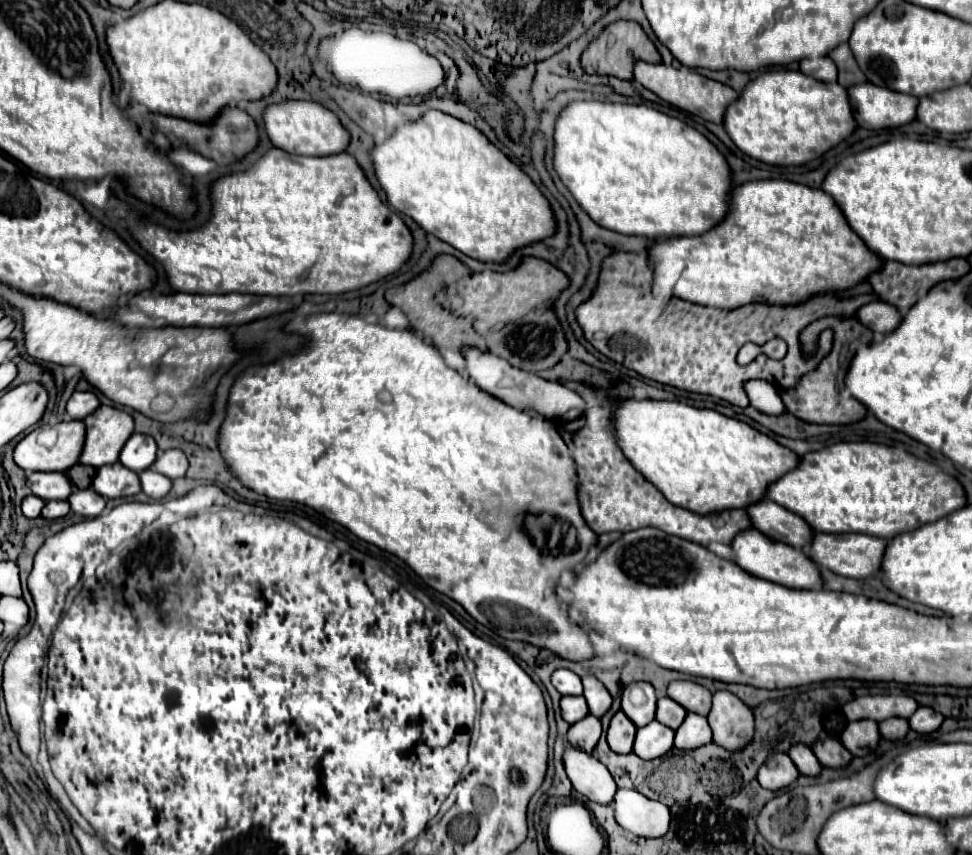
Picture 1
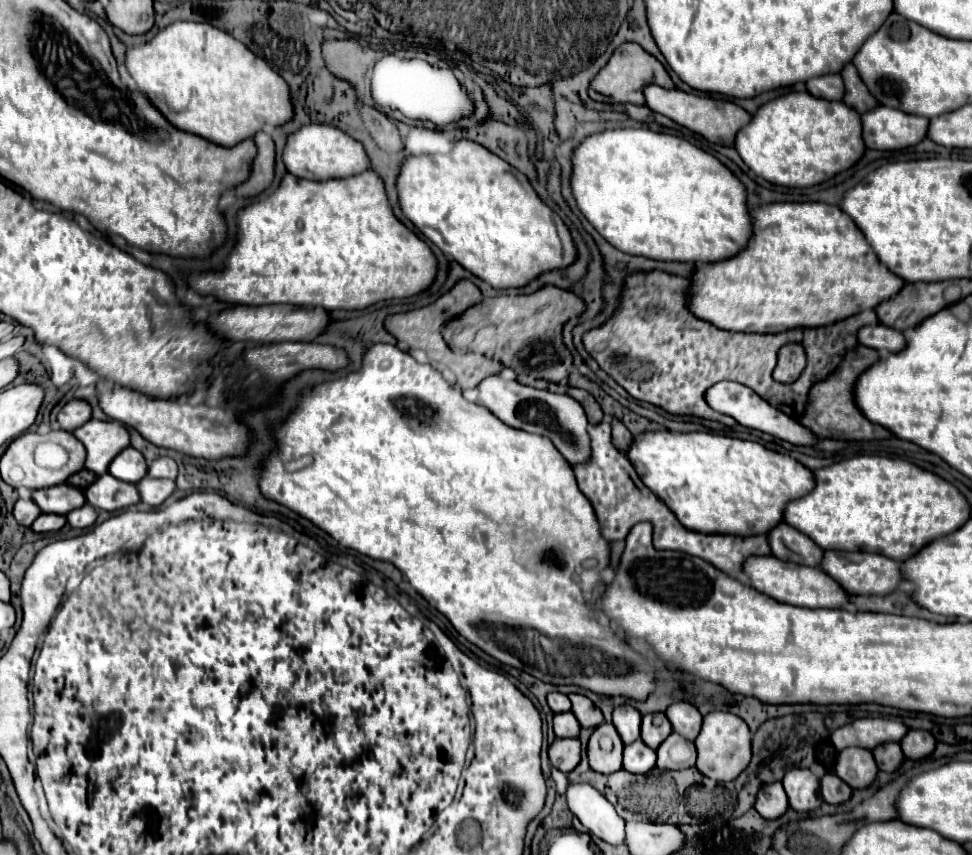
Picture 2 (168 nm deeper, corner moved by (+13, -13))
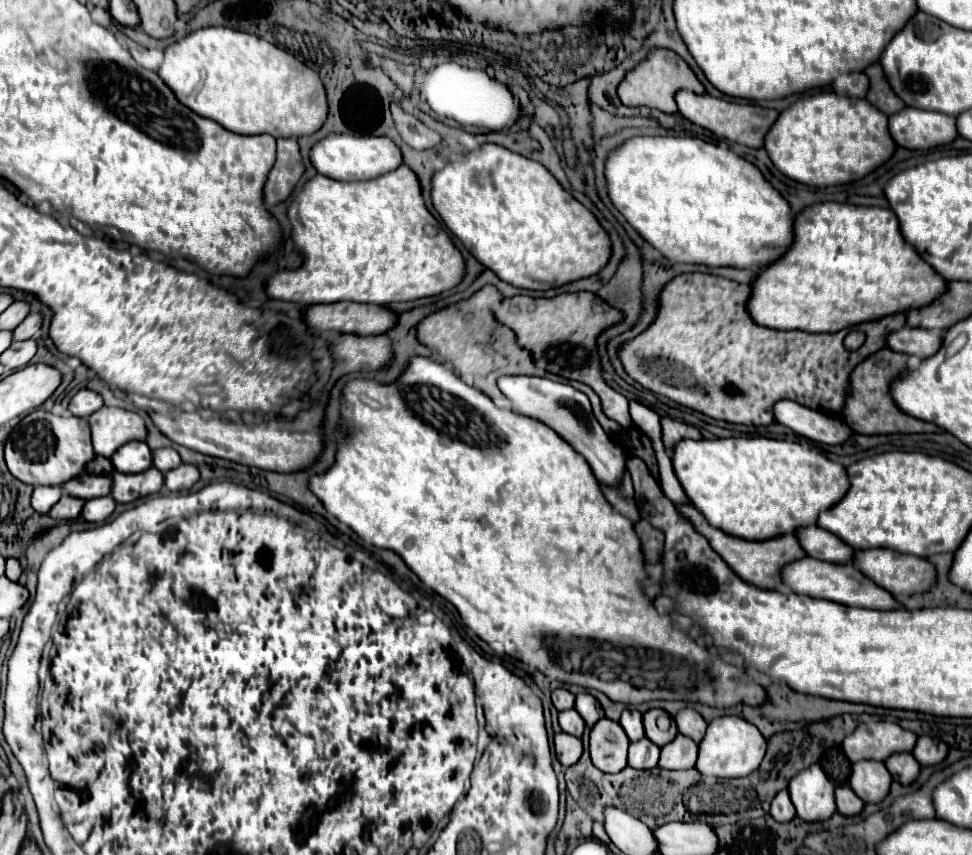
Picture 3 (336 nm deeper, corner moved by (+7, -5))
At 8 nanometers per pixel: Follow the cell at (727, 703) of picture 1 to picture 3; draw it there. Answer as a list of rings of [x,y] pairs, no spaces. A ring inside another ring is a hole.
[[[718,716],[708,724],[706,736],[700,742],[700,754],[696,770],[704,776],[716,778],[742,778],[754,772],[766,752],[766,738],[760,730],[740,716]]]

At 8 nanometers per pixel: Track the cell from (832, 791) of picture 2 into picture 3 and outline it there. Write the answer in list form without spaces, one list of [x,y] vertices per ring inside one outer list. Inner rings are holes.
[[[842,784],[842,786],[836,786],[836,806],[838,806],[838,812],[844,814],[844,816],[852,816],[852,814],[858,814],[864,806],[864,802],[856,796],[856,792],[848,786],[848,784]]]

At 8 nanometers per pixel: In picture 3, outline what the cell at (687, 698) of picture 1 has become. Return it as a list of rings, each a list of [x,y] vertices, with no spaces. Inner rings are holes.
[[[682,708],[676,716],[674,716],[676,724],[678,724],[678,732],[684,736],[694,738],[696,742],[702,740],[704,732],[706,732],[706,720],[694,710],[694,708]]]

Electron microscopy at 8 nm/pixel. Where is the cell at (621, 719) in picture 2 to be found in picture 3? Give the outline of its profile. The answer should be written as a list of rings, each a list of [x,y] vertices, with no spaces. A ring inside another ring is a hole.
[[[626,708],[626,710],[622,712],[620,724],[622,724],[624,732],[628,734],[630,742],[636,742],[636,740],[642,740],[642,738],[644,738],[644,724],[642,724],[642,714],[640,714],[636,708]]]

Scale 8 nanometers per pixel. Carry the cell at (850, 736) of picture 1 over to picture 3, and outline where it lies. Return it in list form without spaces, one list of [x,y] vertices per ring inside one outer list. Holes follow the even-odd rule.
[[[860,760],[854,762],[848,784],[858,792],[864,802],[880,802],[890,790],[892,776],[886,770],[884,762]]]

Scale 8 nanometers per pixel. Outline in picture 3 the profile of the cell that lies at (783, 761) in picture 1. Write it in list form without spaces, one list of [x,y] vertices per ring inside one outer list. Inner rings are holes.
[[[778,792],[770,804],[770,814],[774,816],[774,820],[778,822],[786,822],[786,820],[792,820],[796,816],[796,810],[794,810],[794,804],[788,796],[788,792]]]

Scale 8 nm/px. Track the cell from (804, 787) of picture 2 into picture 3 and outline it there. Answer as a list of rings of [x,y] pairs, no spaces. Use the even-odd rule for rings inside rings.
[[[812,764],[798,772],[790,784],[788,792],[798,816],[806,822],[828,820],[834,810],[834,784],[828,780],[820,764]]]

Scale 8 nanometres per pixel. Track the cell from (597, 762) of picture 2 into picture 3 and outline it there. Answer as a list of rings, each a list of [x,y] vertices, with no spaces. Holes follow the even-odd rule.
[[[608,718],[598,720],[598,724],[590,732],[592,764],[596,768],[600,768],[602,772],[610,772],[610,774],[626,768],[628,744],[630,744],[630,740],[618,722],[612,722]],[[608,732],[616,734],[616,744],[610,744],[606,740]]]

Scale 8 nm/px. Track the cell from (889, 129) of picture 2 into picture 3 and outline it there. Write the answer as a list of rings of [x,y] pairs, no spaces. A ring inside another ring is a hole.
[[[910,106],[888,118],[888,130],[898,146],[910,150],[928,150],[956,138],[954,116]]]

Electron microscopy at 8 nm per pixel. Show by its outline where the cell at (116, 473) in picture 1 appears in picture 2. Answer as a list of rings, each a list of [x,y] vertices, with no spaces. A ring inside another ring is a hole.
[[[102,474],[102,476],[98,476],[98,480],[94,484],[88,486],[86,500],[88,500],[88,504],[92,504],[98,510],[114,512],[114,510],[122,510],[132,504],[138,504],[140,492],[138,492],[136,484],[128,484],[110,474]]]

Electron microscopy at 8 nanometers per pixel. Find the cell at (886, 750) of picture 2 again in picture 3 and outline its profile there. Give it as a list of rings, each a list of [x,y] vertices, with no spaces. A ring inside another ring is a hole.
[[[894,752],[886,758],[884,764],[888,772],[894,776],[894,780],[898,780],[900,784],[910,784],[920,772],[920,764],[910,752]]]

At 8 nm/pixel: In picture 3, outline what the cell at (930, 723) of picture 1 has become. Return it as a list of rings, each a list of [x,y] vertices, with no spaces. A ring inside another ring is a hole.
[[[920,736],[912,750],[914,758],[924,766],[942,762],[946,758],[946,752],[948,752],[948,744],[942,740],[934,740],[930,736]]]

